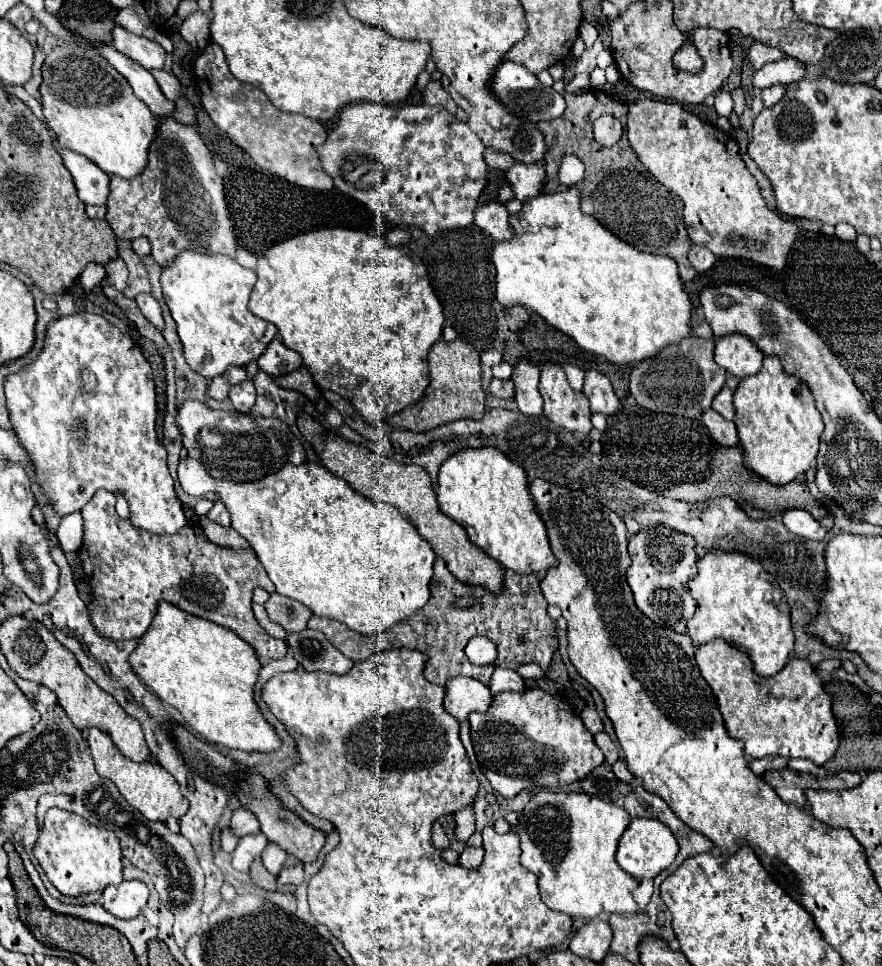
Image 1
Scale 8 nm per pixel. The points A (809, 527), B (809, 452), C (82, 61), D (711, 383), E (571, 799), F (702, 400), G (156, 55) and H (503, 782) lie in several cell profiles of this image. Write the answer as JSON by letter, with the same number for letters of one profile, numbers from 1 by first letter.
{"A":1,"B":2,"C":3,"D":4,"E":5,"F":4,"G":6,"H":7}

